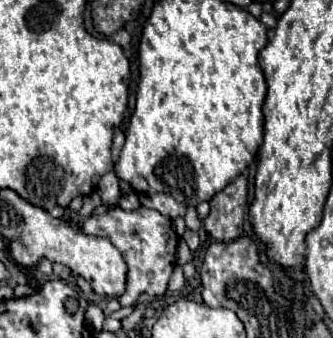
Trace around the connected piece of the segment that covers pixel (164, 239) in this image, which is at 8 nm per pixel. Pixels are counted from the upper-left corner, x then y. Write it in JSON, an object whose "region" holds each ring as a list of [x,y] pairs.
{"region":[[[113,207],[103,215],[97,217],[91,215],[89,219],[85,219],[81,223],[81,231],[85,235],[107,237],[123,253],[129,267],[127,291],[121,297],[123,307],[133,305],[141,293],[147,293],[149,297],[165,295],[169,277],[177,263],[177,245],[179,245],[179,235],[175,233],[175,227],[169,217],[145,207],[139,207],[139,211],[119,211],[119,207]]]}

